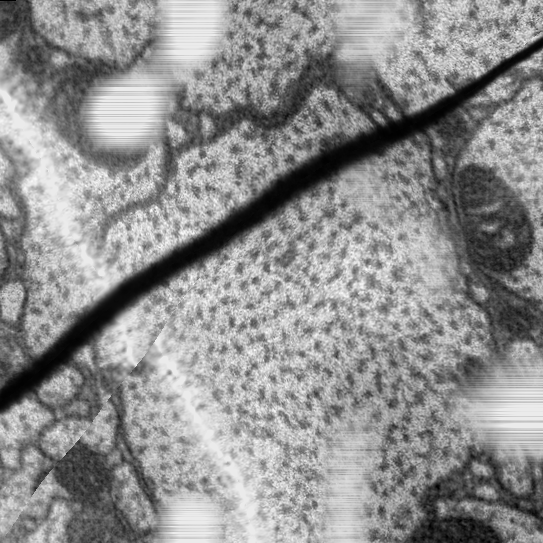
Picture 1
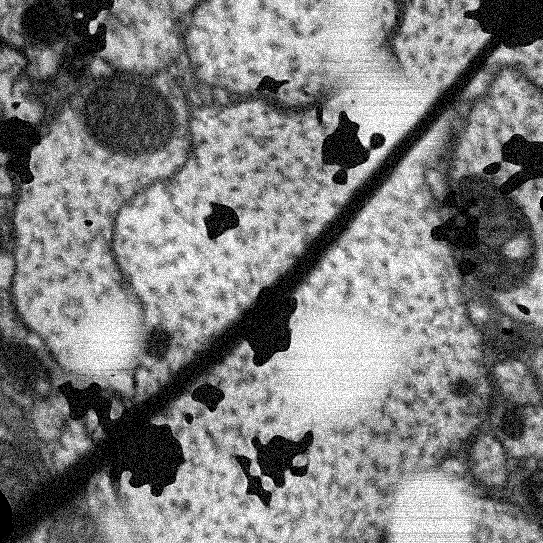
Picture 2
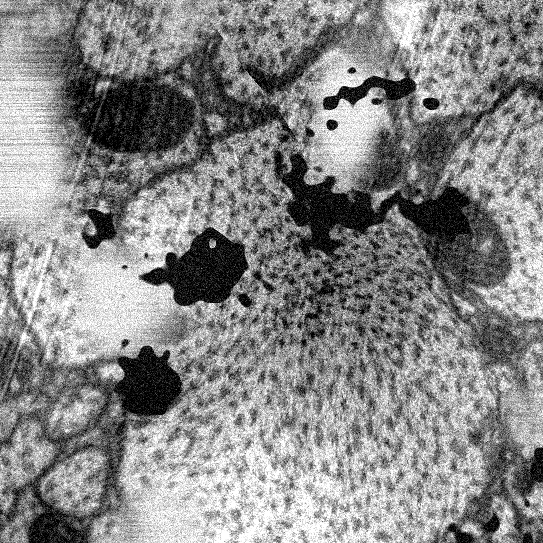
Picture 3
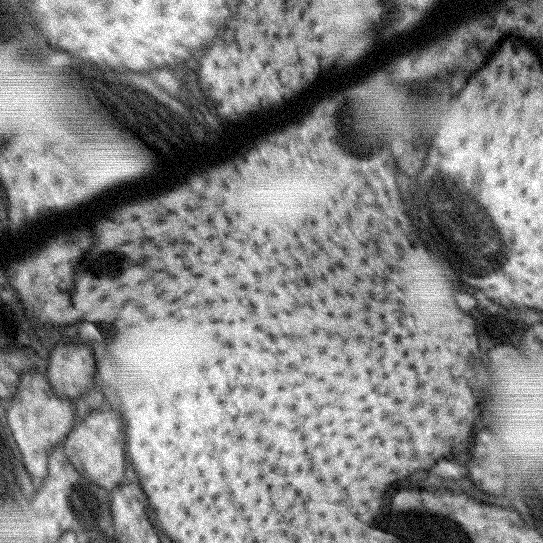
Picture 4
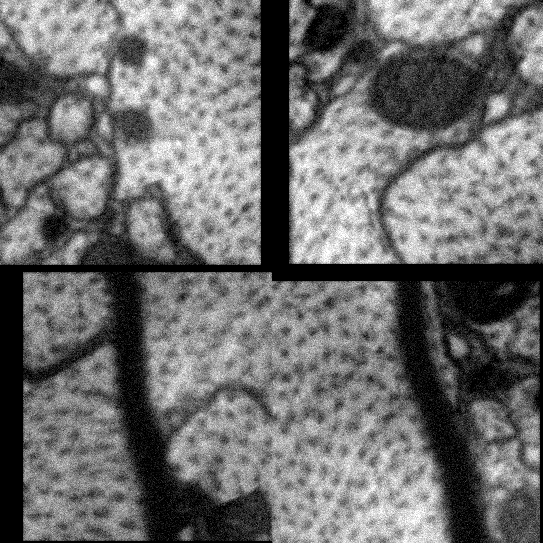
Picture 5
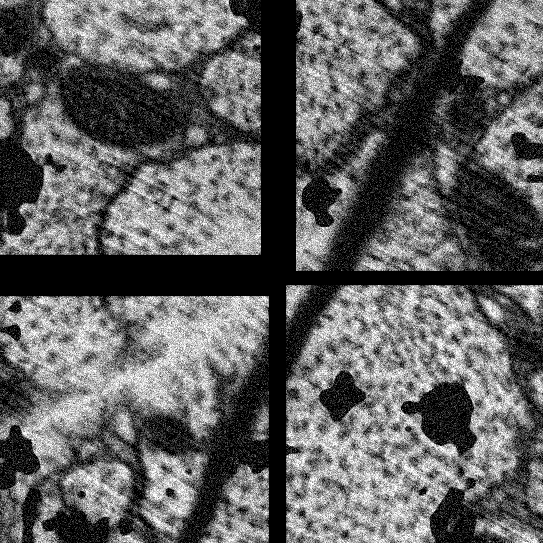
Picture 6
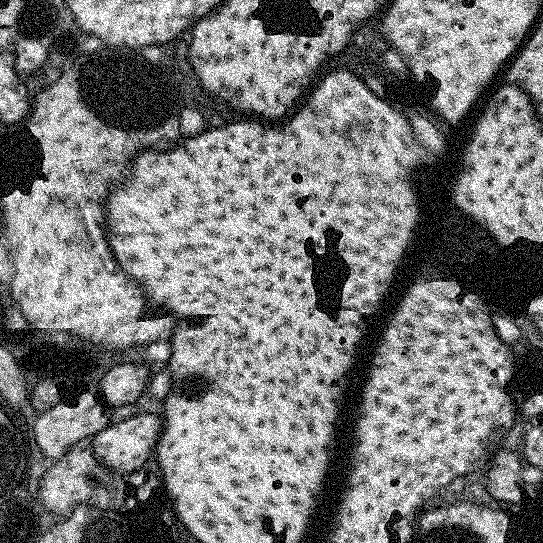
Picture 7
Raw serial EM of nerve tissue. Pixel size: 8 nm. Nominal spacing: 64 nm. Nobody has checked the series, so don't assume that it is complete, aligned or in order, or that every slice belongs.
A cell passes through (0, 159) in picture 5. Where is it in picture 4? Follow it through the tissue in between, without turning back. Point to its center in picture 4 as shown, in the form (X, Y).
(42, 415)

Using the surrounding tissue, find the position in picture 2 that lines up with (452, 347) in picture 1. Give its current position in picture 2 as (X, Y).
(442, 363)

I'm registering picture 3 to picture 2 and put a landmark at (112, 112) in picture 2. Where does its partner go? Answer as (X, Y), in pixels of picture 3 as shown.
(116, 119)

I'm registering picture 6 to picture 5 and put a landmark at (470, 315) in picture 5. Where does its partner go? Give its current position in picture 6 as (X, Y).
(498, 266)

